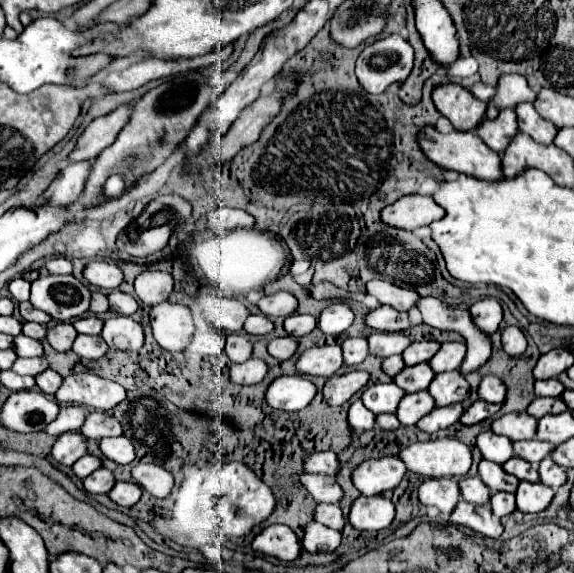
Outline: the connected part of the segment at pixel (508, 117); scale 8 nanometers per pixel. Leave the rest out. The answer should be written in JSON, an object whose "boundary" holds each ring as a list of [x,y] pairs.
{"boundary":[[[502,110],[496,120],[484,120],[476,128],[476,134],[498,154],[506,150],[512,138],[518,134],[518,116],[514,110]]]}

